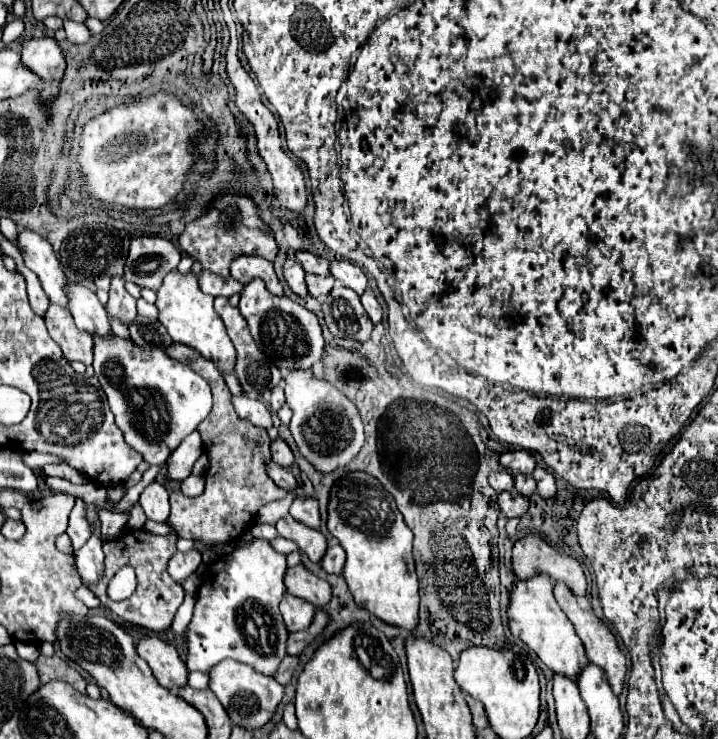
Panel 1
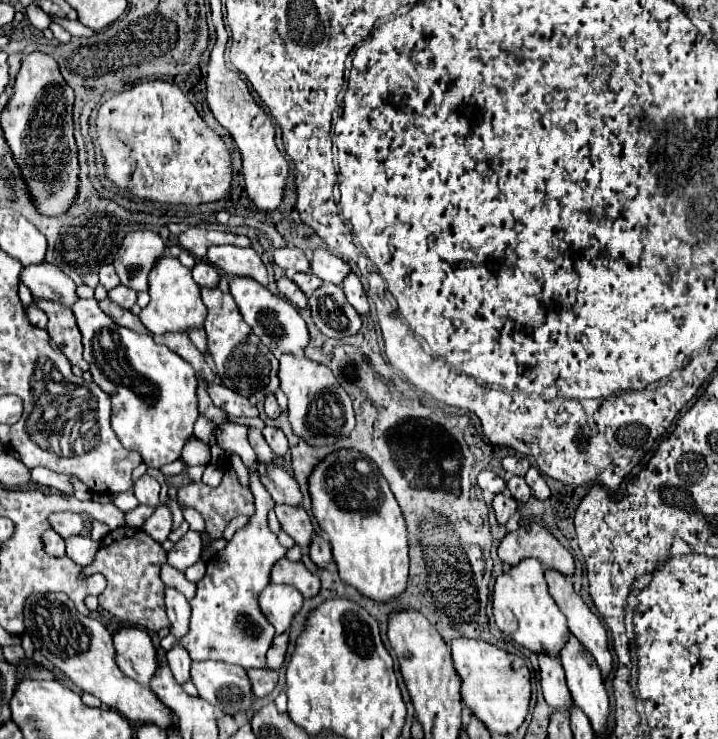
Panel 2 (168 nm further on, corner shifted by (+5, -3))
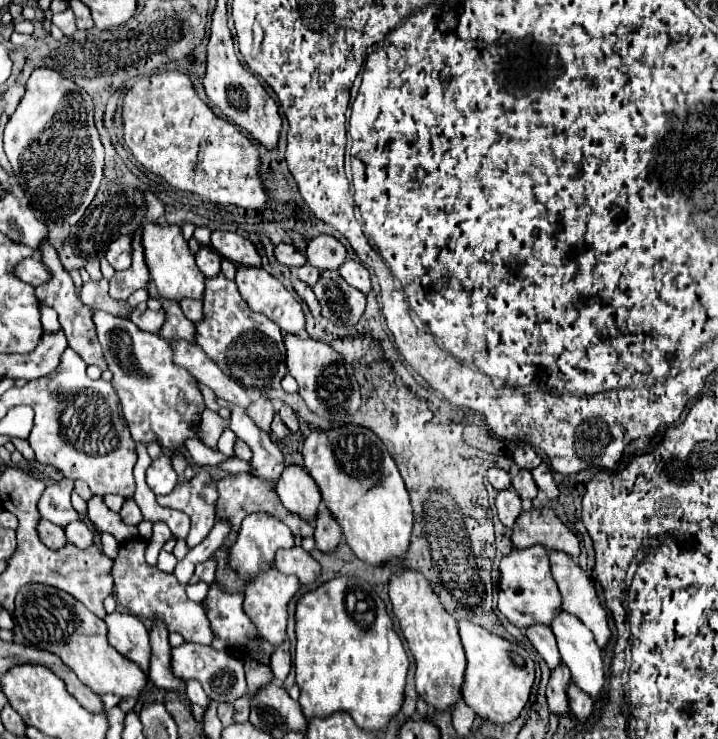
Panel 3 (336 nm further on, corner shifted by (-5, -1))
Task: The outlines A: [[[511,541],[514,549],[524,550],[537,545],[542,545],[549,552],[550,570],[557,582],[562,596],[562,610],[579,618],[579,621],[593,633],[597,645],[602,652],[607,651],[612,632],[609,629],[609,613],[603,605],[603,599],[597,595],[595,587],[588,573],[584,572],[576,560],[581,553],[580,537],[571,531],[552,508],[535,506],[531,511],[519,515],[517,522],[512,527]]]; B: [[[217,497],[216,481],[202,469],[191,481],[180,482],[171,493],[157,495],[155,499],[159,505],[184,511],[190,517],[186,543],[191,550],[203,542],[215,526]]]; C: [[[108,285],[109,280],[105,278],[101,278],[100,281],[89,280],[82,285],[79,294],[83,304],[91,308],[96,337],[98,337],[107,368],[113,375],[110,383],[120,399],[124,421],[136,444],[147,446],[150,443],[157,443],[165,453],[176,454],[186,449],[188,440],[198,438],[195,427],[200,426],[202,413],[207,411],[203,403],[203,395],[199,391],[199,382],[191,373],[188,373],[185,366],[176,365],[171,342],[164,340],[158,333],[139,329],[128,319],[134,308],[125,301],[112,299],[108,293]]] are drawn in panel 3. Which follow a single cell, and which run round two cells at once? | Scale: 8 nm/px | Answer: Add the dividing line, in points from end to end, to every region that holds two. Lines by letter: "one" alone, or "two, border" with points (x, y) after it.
A: two, border (549, 552), (551, 550), (558, 550), (575, 560)
B: one
C: two, border (91, 308), (99, 308), (127, 318)

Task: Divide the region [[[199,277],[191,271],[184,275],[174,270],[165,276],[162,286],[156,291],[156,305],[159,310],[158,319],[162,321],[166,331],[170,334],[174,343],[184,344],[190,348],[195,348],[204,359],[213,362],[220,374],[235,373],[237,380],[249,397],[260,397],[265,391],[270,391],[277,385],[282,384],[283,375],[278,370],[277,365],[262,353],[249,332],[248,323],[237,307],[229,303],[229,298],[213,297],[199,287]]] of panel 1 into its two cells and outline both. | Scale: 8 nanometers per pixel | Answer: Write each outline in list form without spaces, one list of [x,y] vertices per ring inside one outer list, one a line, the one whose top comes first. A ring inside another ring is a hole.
[[[174,270],[165,276],[162,286],[156,291],[156,305],[159,310],[158,319],[162,321],[166,331],[174,343],[195,348],[204,359],[213,362],[220,374],[235,373],[236,351],[230,341],[223,320],[214,311],[215,297],[205,294],[199,287],[199,277],[191,271],[184,275]]]
[[[215,297],[213,300],[214,311],[218,313],[226,327],[230,341],[234,345],[236,351],[235,357],[235,376],[244,389],[244,392],[249,397],[260,397],[265,391],[270,391],[277,385],[282,384],[283,375],[281,370],[278,370],[277,365],[262,353],[258,348],[254,339],[249,332],[248,323],[240,313],[237,307],[233,307],[229,303],[229,298]]]

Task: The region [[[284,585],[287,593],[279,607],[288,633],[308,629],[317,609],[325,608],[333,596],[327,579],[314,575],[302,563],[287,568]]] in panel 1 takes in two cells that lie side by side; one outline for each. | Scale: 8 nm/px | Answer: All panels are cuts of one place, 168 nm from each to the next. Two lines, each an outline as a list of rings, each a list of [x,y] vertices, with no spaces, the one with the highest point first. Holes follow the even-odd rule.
[[[302,563],[287,568],[286,575],[284,575],[284,585],[286,585],[288,594],[306,600],[309,604],[313,604],[316,609],[325,608],[333,596],[332,587],[327,579],[314,575]]]
[[[288,593],[282,598],[279,607],[288,633],[308,629],[317,612],[313,604]]]

